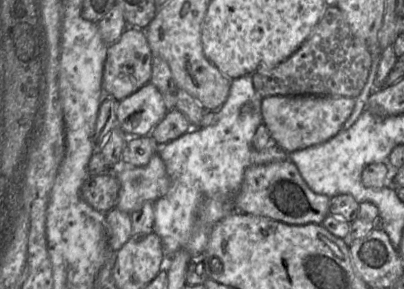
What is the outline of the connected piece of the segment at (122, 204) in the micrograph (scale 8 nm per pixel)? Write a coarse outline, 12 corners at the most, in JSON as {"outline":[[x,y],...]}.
{"outline":[[157,153],[142,167],[115,169],[115,207],[132,214],[169,188]]}

